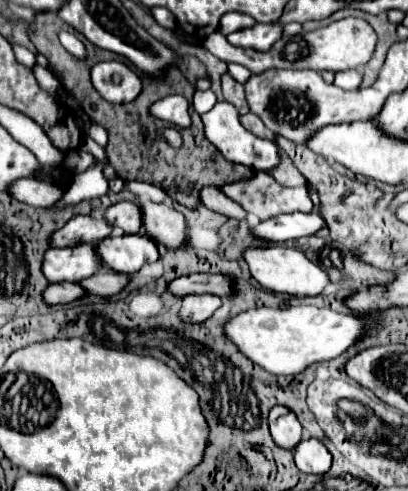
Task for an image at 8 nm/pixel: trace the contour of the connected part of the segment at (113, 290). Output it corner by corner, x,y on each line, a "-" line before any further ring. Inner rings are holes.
105,269
105,273
95,273
93,277
81,281
81,285
85,285
85,291
89,295
113,297
113,295
121,293
123,287
127,287
129,281
131,281
131,275
123,275
123,273

